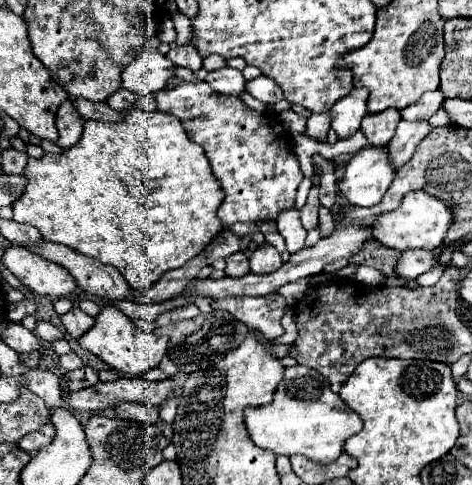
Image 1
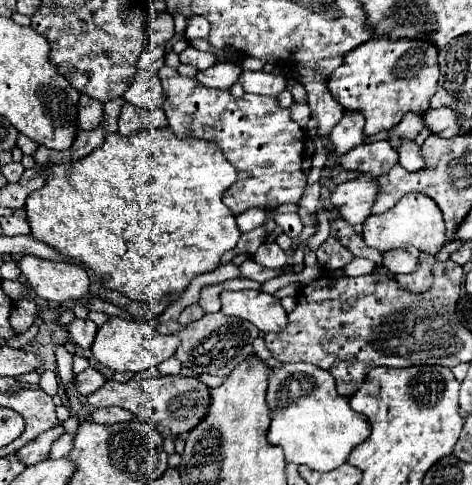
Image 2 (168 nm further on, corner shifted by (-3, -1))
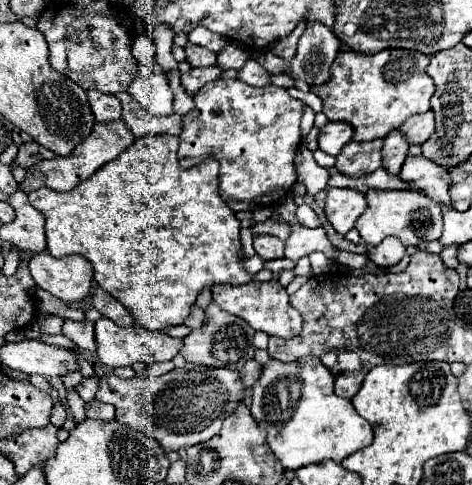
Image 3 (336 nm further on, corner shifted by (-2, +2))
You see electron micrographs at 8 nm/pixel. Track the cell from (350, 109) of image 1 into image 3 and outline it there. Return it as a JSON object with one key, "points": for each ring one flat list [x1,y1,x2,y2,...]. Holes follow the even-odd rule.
{"points":[[345,121,327,123,319,131,319,149,329,155,339,155,339,151,343,149,345,143,351,141,351,137,353,137,353,127,349,127,349,123]]}

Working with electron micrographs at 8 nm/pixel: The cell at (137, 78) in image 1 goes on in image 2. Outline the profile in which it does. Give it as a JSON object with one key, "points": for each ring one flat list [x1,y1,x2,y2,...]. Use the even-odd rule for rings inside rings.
{"points":[[156,70,136,72,136,78,134,78,132,86,124,94,124,100,134,104,134,106,146,108,146,110,162,108,162,104,166,100,166,94,162,90,158,72]]}

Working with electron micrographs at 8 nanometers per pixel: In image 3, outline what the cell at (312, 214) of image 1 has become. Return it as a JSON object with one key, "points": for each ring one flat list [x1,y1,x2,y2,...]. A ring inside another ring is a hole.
{"points":[[311,23,301,35,297,53,289,61,289,69,285,73,293,79,303,79,313,87,319,87,327,83,337,51,339,39,333,31,321,23]]}

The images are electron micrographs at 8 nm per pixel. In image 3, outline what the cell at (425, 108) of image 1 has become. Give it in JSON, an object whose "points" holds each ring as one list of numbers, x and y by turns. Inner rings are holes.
{"points":[[393,129,389,131,389,135,383,139,383,167,397,175,405,157,407,157,407,149,409,149,409,143,405,139,405,133,399,131,399,129]]}

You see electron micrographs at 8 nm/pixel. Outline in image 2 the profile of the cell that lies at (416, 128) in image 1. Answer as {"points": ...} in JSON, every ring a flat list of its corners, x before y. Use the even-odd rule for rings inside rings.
{"points":[[388,142,360,144,340,158,342,168,362,172,362,174,370,174,370,176,372,174,374,176,386,174,396,162,398,162,398,154]]}

